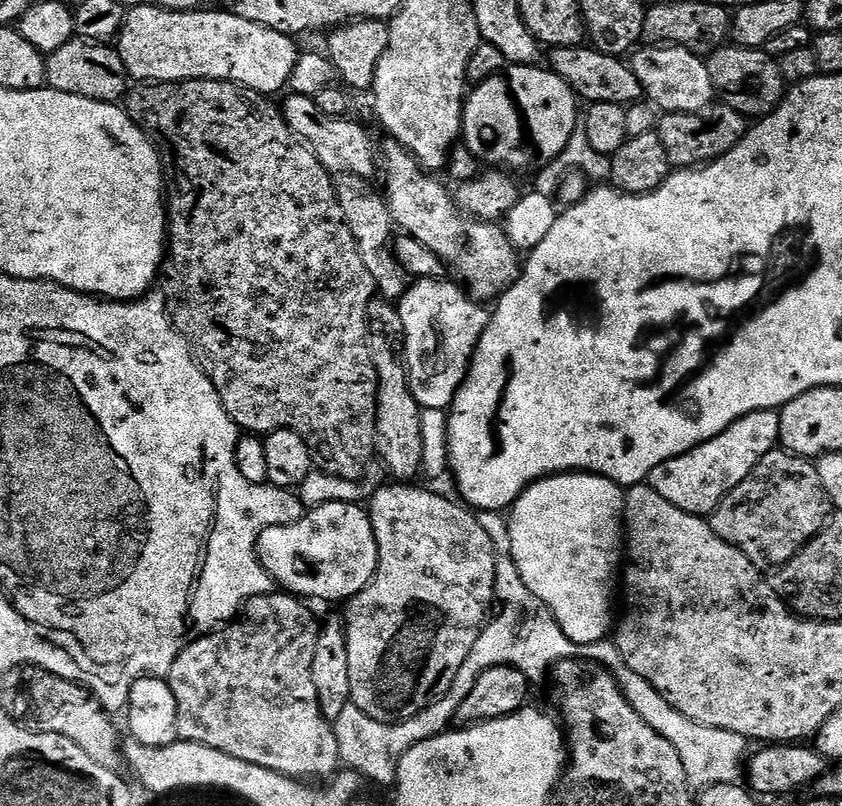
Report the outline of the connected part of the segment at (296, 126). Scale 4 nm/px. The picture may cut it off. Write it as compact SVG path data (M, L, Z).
M288 94L283 97L282 111L284 120L290 126L294 135L300 137L312 153L322 162L322 166L333 174L351 174L356 178L372 178L378 172L378 152L372 149L372 140L368 132L360 124L355 124L352 118L327 116L317 106L311 96Z

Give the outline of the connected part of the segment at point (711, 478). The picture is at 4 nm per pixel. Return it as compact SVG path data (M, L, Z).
M779 411L755 412L746 414L738 422L734 422L722 434L710 438L710 442L702 442L694 450L682 454L678 458L670 458L670 462L662 462L662 466L654 466L646 483L666 502L678 506L678 510L686 510L686 514L711 517L711 514L724 497L738 486L766 458L766 454L774 451L780 444Z

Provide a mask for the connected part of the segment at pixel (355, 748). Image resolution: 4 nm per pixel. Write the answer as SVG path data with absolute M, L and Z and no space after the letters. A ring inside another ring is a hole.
M483 512L479 517L480 525L486 531L486 534L490 535L490 540L495 544L497 561L495 566L495 601L499 605L501 603L503 609L500 612L498 610L481 628L478 641L474 642L474 647L470 650L470 655L462 664L461 669L458 670L457 677L451 683L450 690L428 706L426 710L416 714L414 718L403 720L401 723L382 723L370 718L364 711L358 710L356 704L348 703L332 724L335 730L335 738L338 739L341 761L351 771L359 773L363 779L367 781L370 779L382 786L391 787L396 783L397 768L407 750L412 749L418 742L440 736L441 733L449 729L449 726L455 721L458 707L462 706L462 702L470 696L471 691L474 690L475 683L478 682L478 678L486 669L502 664L508 664L513 668L521 668L525 663L524 660L532 660L530 678L533 683L536 683L542 681L543 678L545 680L552 668L562 661L580 657L586 662L595 663L599 667L609 669L611 675L618 682L619 688L622 689L626 702L630 702L630 706L634 706L634 710L638 710L639 716L642 717L642 722L646 722L646 726L653 728L658 735L666 738L666 742L670 742L670 746L674 746L674 750L678 750L678 758L682 758L682 770L686 770L686 778L693 789L703 790L719 784L737 783L741 779L742 769L745 767L746 757L750 752L749 741L730 730L718 730L714 726L702 726L698 722L686 718L677 708L670 706L670 702L666 702L663 694L658 690L654 690L654 686L650 686L650 682L646 682L646 678L642 678L642 674L634 674L634 670L623 660L616 658L613 659L614 662L611 664L607 654L604 652L615 653L615 641L605 638L596 643L579 645L566 638L565 632L558 625L557 619L551 614L549 607L540 598L535 598L534 594L530 593L530 590L526 588L525 582L518 574L517 564L512 560L512 543L510 542L507 519L497 512Z

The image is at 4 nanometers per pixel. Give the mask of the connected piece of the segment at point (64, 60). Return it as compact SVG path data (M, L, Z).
M73 38L62 50L47 53L44 65L47 87L62 94L114 104L123 101L130 88L130 77L119 51L104 42Z

